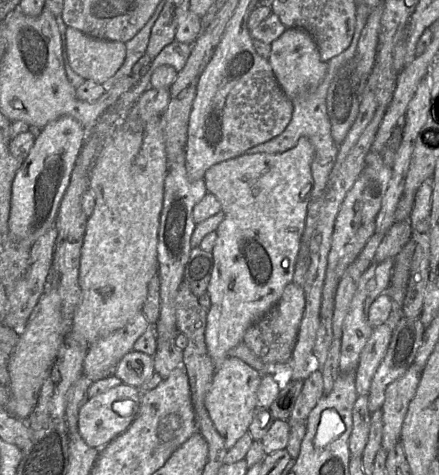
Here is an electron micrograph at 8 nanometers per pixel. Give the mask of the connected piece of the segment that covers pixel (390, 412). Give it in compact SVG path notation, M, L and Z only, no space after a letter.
M413 366L390 383L385 391L382 405L382 447L388 452L399 441L409 403L415 395L422 372L421 367Z

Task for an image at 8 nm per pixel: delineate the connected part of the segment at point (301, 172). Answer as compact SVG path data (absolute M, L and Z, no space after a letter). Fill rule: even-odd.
M301 137L294 147L284 152L243 153L214 164L205 173L206 189L219 200L224 213L224 219L216 230L217 238L212 250L213 270L207 286L211 305L206 318L205 342L215 371L228 357L228 351L243 342L246 330L280 299L286 285L293 280L313 187L313 157L311 142Z

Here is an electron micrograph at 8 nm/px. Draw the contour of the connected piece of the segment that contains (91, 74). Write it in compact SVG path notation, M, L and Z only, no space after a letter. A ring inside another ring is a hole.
M67 26L65 34L71 68L85 80L110 85L110 80L121 68L126 58L126 44L121 41L94 38L69 26Z

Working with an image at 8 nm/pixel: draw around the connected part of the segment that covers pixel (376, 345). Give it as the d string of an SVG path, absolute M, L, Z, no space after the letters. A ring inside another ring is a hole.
M389 319L373 327L372 334L361 351L355 371L355 387L358 395L368 395L372 377L385 356L395 327L395 321L391 322Z

